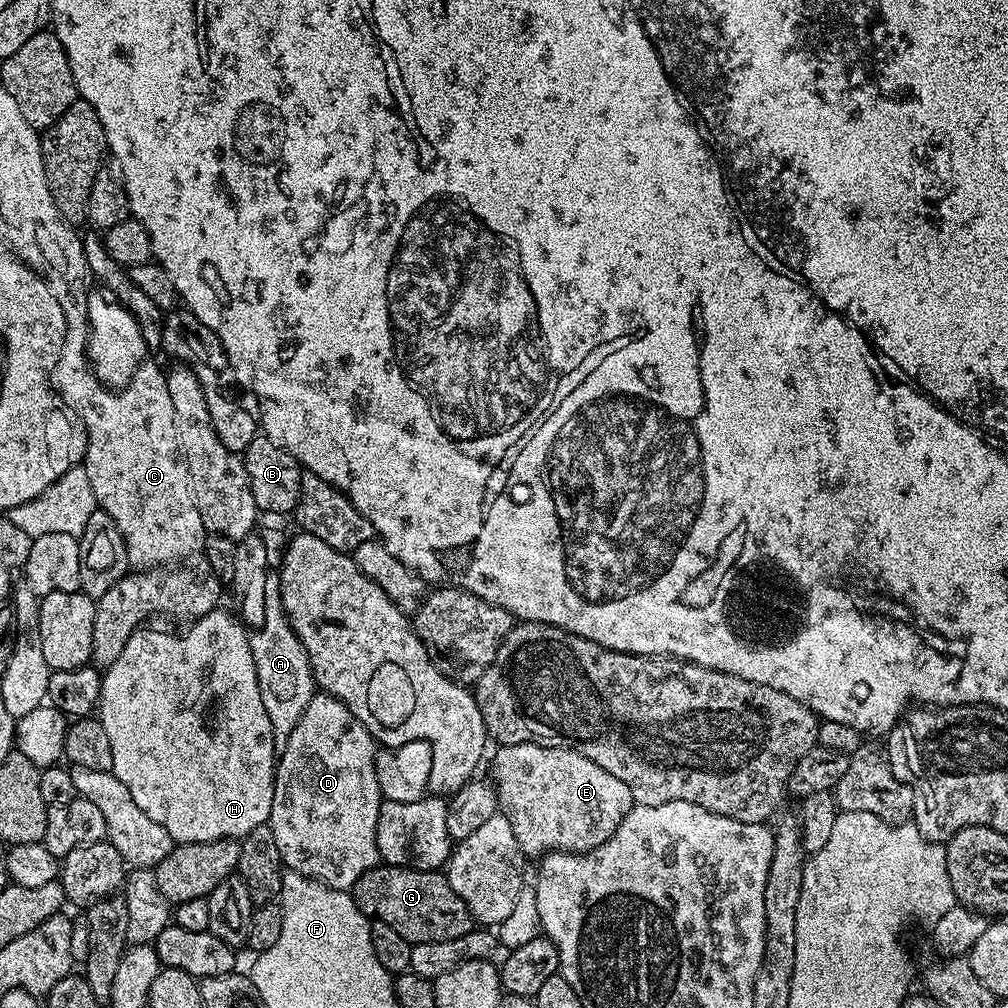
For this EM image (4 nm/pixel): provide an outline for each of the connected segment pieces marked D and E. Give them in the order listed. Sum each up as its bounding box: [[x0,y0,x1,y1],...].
[[268,691,382,890],[491,744,634,858]]

